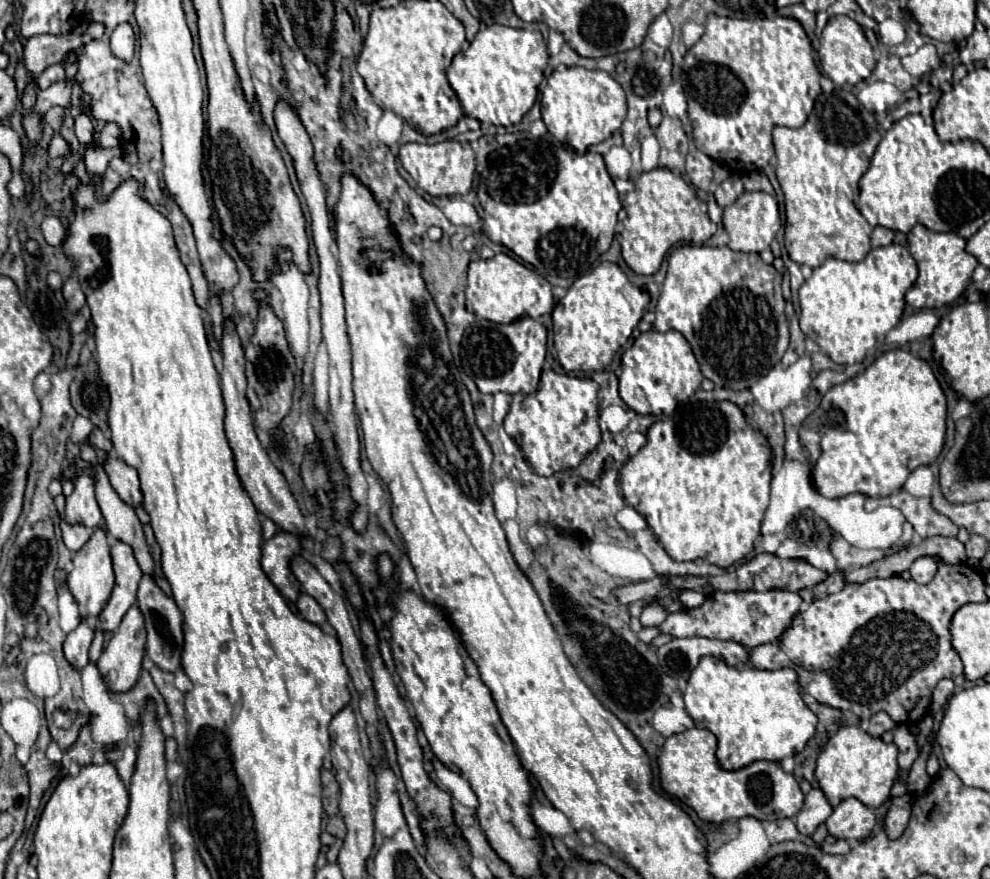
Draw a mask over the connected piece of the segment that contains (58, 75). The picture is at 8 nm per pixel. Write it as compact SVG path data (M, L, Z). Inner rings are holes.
M51 65L51 67L47 67L47 69L37 77L37 87L45 89L45 87L49 87L49 85L53 85L53 83L63 81L63 79L65 79L65 69L63 69L63 65Z

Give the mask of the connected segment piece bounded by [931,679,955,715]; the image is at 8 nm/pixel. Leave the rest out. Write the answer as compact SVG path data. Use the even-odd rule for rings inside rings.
M941 679L941 681L937 683L937 687L933 689L933 705L931 705L933 715L943 709L943 705L947 703L947 699L951 697L953 691L955 691L955 685L953 685L951 679Z

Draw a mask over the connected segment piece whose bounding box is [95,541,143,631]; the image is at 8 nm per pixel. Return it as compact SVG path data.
M115 541L111 547L111 557L115 569L115 587L103 611L97 615L95 629L99 631L115 631L119 627L127 609L137 601L137 585L143 575L129 545Z

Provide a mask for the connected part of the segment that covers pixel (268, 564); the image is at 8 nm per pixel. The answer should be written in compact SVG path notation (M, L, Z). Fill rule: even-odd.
M277 533L273 539L265 541L263 545L263 559L261 559L263 571L277 587L277 591L291 603L297 601L301 585L299 581L295 581L295 575L289 571L287 561L299 551L301 551L301 541L297 537L291 539L289 533Z

